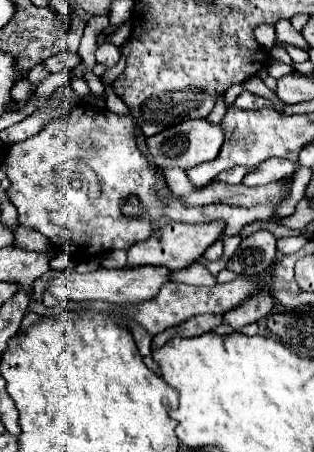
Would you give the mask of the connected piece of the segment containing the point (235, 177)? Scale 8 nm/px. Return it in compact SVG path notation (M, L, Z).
M233 167L229 171L225 171L223 175L219 175L215 181L225 181L225 183L241 183L243 177L251 171L251 167Z

